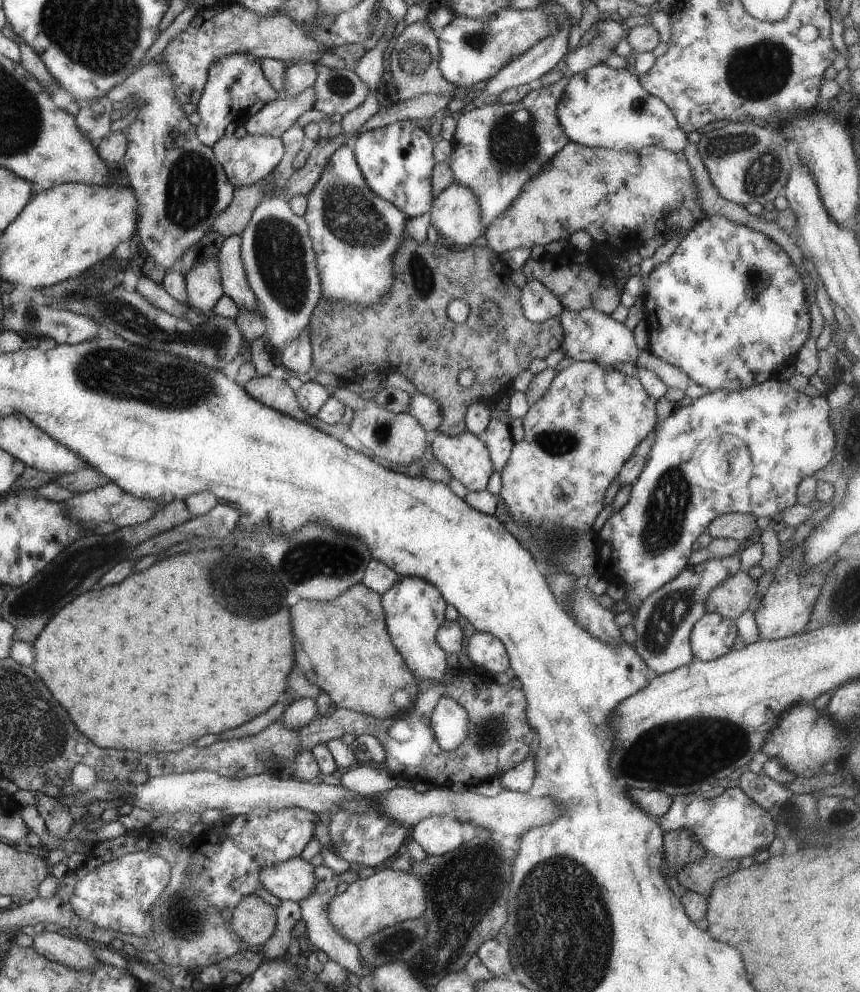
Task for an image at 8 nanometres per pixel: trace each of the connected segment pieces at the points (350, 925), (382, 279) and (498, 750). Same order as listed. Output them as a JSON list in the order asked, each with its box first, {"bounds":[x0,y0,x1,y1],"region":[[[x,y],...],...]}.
[{"bounds":[327,864,423,945],"region":[[[385,864],[375,874],[348,884],[344,892],[333,897],[327,910],[333,928],[337,928],[337,934],[341,932],[343,938],[357,945],[381,928],[421,916],[423,904],[423,886],[419,878],[410,871],[392,870]]]},{"bounds":[303,143,406,305],"region":[[[351,143],[339,146],[325,164],[320,178],[306,195],[306,212],[303,216],[307,234],[311,238],[311,250],[315,254],[315,268],[319,276],[321,299],[343,305],[377,304],[379,298],[389,294],[393,282],[393,256],[397,246],[406,237],[405,214],[370,190],[355,163]]]},{"bounds":[401,669,533,787],"region":[[[470,669],[465,672],[454,671],[454,675],[451,676],[452,681],[448,685],[440,685],[438,682],[430,681],[427,679],[419,679],[415,677],[417,686],[419,686],[419,700],[415,700],[413,708],[409,712],[401,715],[401,718],[408,719],[420,716],[426,721],[429,719],[429,715],[432,713],[438,698],[441,695],[447,695],[451,697],[459,706],[462,706],[468,714],[468,734],[465,740],[457,747],[453,752],[441,752],[437,750],[437,744],[433,742],[433,748],[431,748],[431,754],[437,758],[437,766],[424,766],[423,764],[417,766],[417,768],[411,768],[411,772],[407,772],[405,776],[417,780],[417,785],[420,782],[431,782],[431,786],[435,787],[450,787],[452,784],[464,784],[467,787],[483,782],[483,780],[489,780],[489,778],[499,777],[503,771],[518,765],[526,756],[531,748],[533,748],[533,730],[526,721],[525,707],[526,698],[523,691],[519,687],[517,679],[507,683],[496,683],[491,677],[477,675]]]}]

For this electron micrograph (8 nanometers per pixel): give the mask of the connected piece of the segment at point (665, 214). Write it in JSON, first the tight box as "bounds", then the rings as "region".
{"bounds":[480,141,705,256],"region":[[[569,141],[535,178],[525,182],[521,194],[509,205],[509,210],[505,210],[505,214],[497,218],[493,226],[484,230],[480,243],[498,256],[515,248],[544,247],[549,242],[567,240],[574,232],[583,231],[597,244],[607,244],[607,247],[623,254],[643,245],[655,235],[680,234],[683,238],[704,216],[705,212],[697,204],[691,168],[681,151],[671,152],[653,144],[640,150],[615,151]]]}

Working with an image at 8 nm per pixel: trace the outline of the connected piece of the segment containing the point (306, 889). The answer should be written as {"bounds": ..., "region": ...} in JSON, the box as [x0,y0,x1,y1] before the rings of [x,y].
{"bounds":[261,857,315,902],"region":[[[297,857],[261,870],[261,886],[280,901],[301,902],[315,888],[315,870]]]}

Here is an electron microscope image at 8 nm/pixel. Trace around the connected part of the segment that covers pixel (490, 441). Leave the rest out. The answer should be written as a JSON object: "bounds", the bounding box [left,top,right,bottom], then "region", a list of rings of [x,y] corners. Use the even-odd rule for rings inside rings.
{"bounds":[484,419,513,471],"region":[[[489,419],[484,430],[485,446],[492,462],[493,471],[500,471],[509,458],[513,441],[509,434],[509,426],[499,419]]]}

